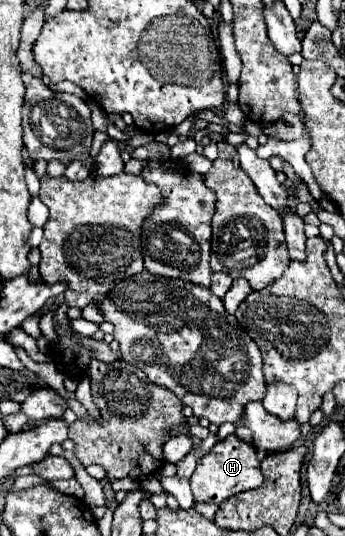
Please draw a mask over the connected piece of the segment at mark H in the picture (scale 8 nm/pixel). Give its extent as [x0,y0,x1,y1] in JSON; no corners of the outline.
[189,434,263,504]

